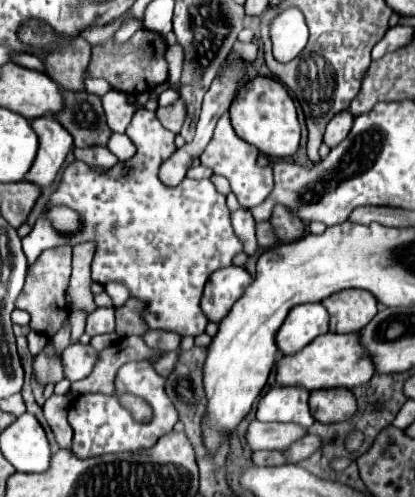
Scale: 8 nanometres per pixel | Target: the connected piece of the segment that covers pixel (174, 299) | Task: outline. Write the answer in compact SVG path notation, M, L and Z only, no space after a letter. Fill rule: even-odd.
M144 107L138 109L132 123L126 129L126 135L138 147L138 153L128 163L118 163L108 171L108 175L92 175L92 171L88 171L84 161L74 161L72 165L66 167L60 185L50 197L48 207L68 205L74 211L80 211L80 217L84 219L84 229L78 231L74 237L60 237L60 233L54 231L44 217L40 217L32 227L32 233L22 239L24 255L28 259L28 265L34 265L38 255L48 247L94 241L96 255L92 261L92 279L96 283L104 285L108 281L124 281L130 289L130 295L146 301L144 319L150 325L150 329L176 331L182 337L184 335L196 337L206 329L206 317L200 309L202 289L214 271L232 265L234 255L242 253L242 243L232 231L226 197L214 189L210 179L206 181L184 179L176 187L166 187L158 179L160 163L176 147L174 147L174 133L164 129L152 111Z

